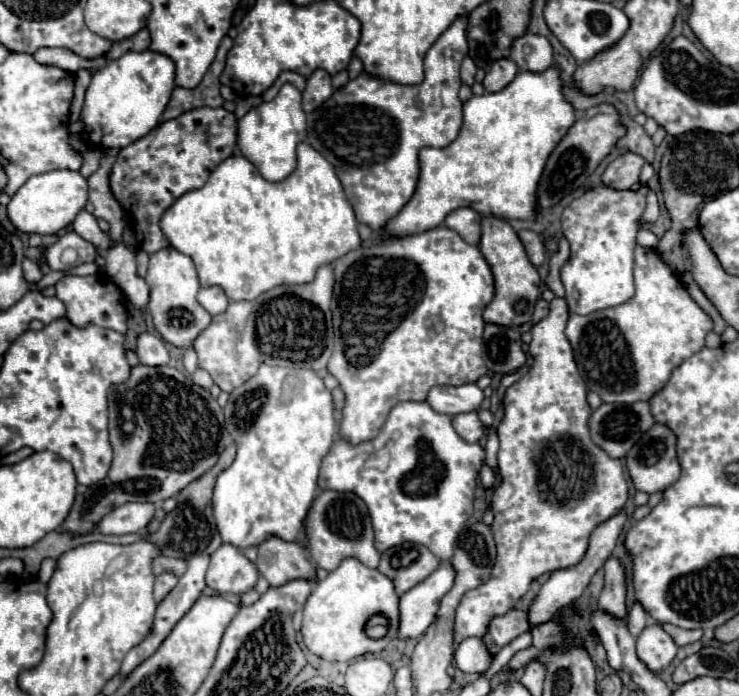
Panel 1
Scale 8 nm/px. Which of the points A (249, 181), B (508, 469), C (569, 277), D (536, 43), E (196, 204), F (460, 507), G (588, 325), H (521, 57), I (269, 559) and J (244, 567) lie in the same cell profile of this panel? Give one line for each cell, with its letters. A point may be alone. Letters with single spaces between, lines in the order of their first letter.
A E
B
C
D H
F
G
I
J

